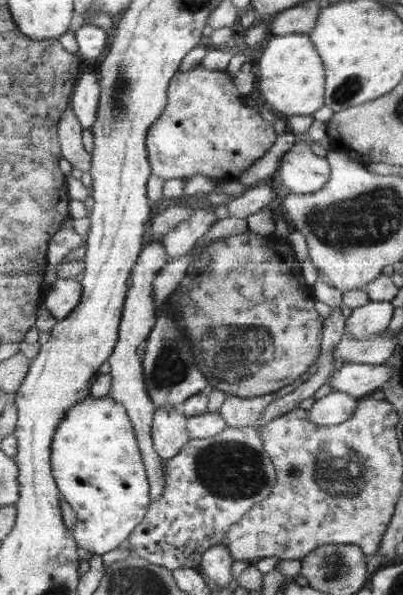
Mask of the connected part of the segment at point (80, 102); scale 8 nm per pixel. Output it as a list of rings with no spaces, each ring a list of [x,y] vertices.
[[[83,74],[72,97],[72,106],[85,130],[92,130],[98,122],[101,98],[99,74]]]

